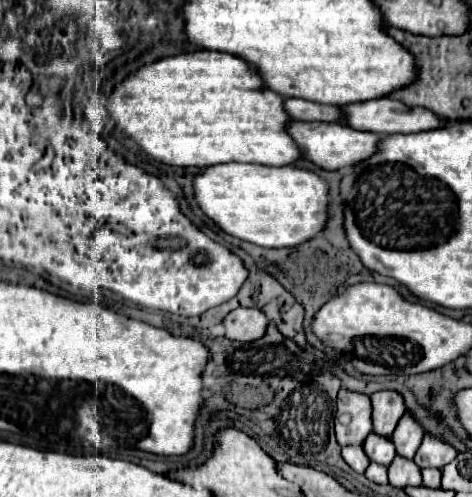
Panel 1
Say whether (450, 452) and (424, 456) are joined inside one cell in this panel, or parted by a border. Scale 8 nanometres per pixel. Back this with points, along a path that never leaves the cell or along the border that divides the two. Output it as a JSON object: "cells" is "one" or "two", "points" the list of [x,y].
{"cells":"one","points":[[436,448]]}

